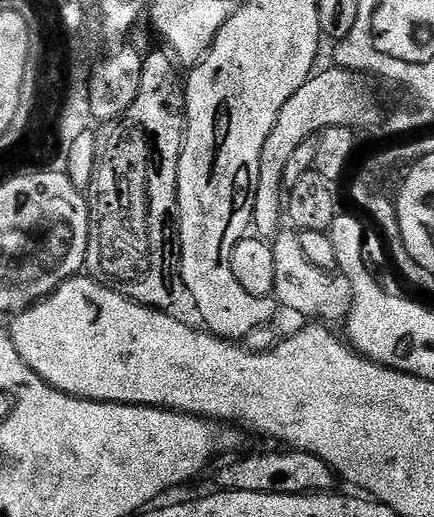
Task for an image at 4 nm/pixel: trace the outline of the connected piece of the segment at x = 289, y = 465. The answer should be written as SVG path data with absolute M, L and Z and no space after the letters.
M280 450L284 452L256 452L253 456L237 455L229 464L224 464L216 472L216 480L221 489L233 492L261 492L261 494L328 494L338 484L338 477L332 465L322 462L309 452Z

